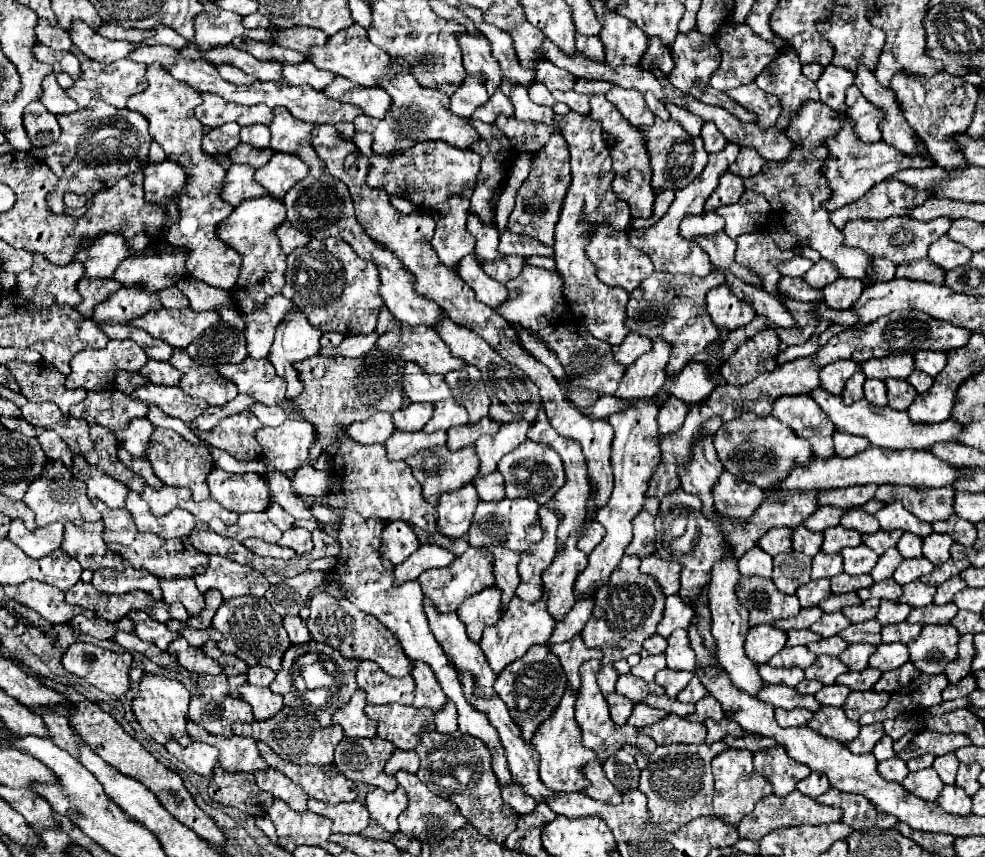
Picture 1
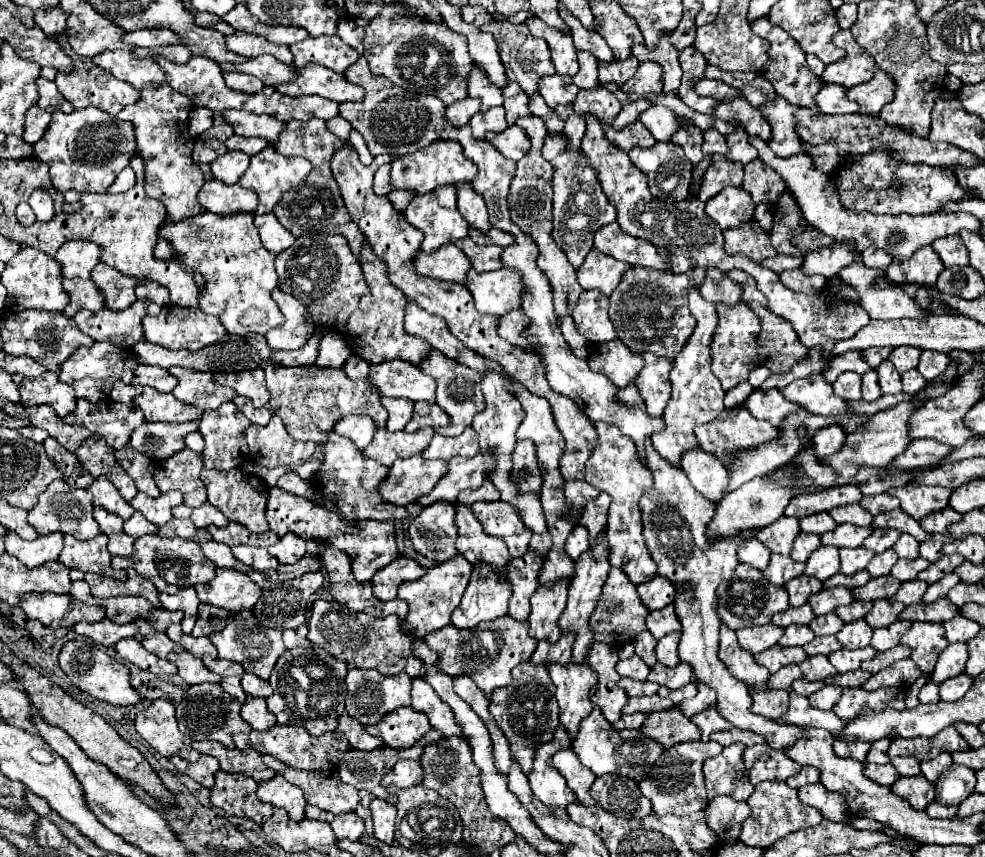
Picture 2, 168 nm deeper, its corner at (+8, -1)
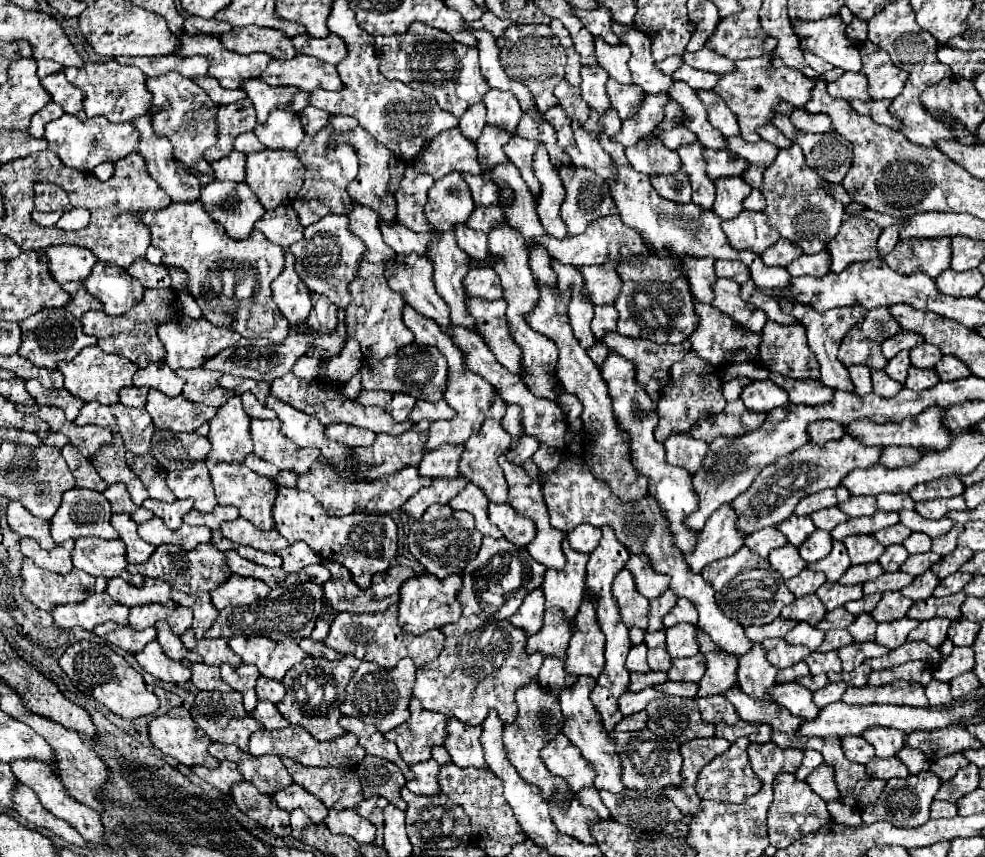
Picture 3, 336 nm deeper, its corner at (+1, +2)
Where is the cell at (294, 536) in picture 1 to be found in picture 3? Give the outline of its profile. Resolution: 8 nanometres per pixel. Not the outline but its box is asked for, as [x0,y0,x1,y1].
[279,541,321,573]

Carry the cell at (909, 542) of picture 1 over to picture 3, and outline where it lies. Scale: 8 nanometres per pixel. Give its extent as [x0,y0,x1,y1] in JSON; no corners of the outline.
[903,533,931,553]

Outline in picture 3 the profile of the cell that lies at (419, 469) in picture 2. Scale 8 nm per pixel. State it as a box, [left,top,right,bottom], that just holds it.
[297,461,429,517]

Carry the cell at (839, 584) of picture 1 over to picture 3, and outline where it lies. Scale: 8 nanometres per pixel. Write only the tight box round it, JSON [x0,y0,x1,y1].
[839,565,875,585]

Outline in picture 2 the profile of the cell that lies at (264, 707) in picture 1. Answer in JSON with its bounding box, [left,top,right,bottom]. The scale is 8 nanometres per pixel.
[240,696,276,730]

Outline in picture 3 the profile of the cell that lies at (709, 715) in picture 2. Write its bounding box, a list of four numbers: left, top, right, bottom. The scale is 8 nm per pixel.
[697,695,739,725]

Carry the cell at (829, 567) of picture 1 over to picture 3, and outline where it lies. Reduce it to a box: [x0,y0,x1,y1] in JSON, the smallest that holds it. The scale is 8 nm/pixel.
[807,541,851,581]

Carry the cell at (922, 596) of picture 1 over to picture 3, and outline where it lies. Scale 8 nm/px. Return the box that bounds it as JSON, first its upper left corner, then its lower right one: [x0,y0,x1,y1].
[901,571,939,601]

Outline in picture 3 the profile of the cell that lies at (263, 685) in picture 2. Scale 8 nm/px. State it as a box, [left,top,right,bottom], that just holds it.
[257,677,285,703]

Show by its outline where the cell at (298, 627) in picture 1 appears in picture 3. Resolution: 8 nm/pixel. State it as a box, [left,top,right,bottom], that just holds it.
[301,639,343,661]

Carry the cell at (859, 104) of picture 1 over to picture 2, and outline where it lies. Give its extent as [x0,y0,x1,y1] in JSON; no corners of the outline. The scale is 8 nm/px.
[846,68,894,116]

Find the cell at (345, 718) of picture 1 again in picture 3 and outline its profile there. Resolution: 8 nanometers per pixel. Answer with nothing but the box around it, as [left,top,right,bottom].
[339,717,413,781]

